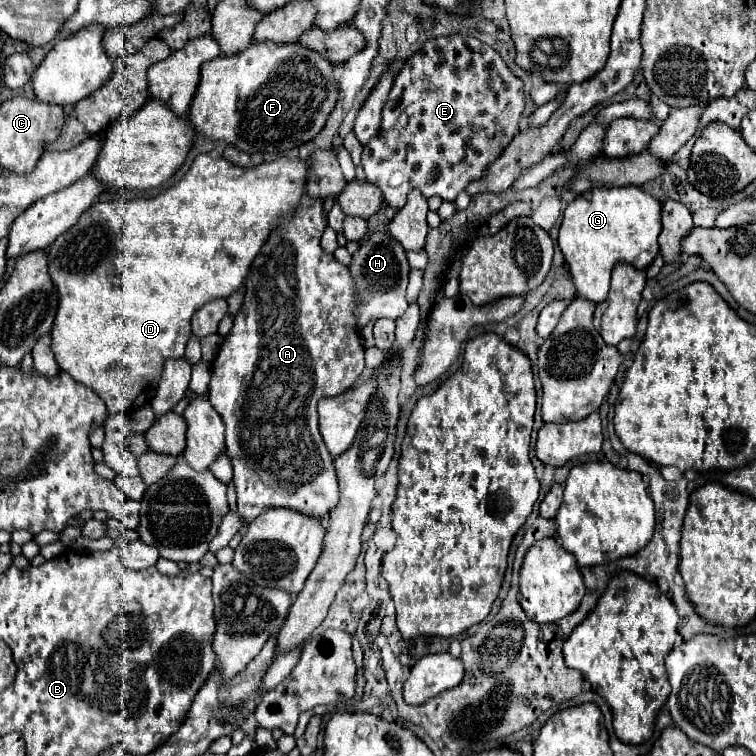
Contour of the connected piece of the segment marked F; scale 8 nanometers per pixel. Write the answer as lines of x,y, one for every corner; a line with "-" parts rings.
253,42
247,50
233,56
219,56
209,60
201,68
199,88
189,108
189,122
193,130
207,140
225,142
247,154
281,154
311,138
315,138
329,112
337,102
337,86
331,78
333,66
317,52
311,52
299,44
275,44

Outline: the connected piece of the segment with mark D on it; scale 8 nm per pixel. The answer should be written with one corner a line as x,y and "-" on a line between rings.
199,154
187,174
169,190
155,198
139,198
139,200
115,200
115,202
97,202
93,204
75,226
71,226
67,232
63,232
49,248
47,248
47,260
49,260
49,276
59,292
59,308
55,314
55,322
51,328
51,340
53,340
53,354
57,358
57,364
61,370
71,374
79,384
91,388
107,406
109,414
125,414
131,412
131,408
141,408
151,402
155,396
157,382
163,372
163,360
167,358
181,358
185,352
185,344
191,336
191,316
195,310
201,308
201,304
221,296
227,298
233,294
245,280
249,266
267,240
271,226
279,224
283,218
291,214
295,204
299,202
305,186
305,174
307,174
307,162
295,162
287,158
279,158
273,162
259,164
255,168
239,168
223,158
213,160
207,154

